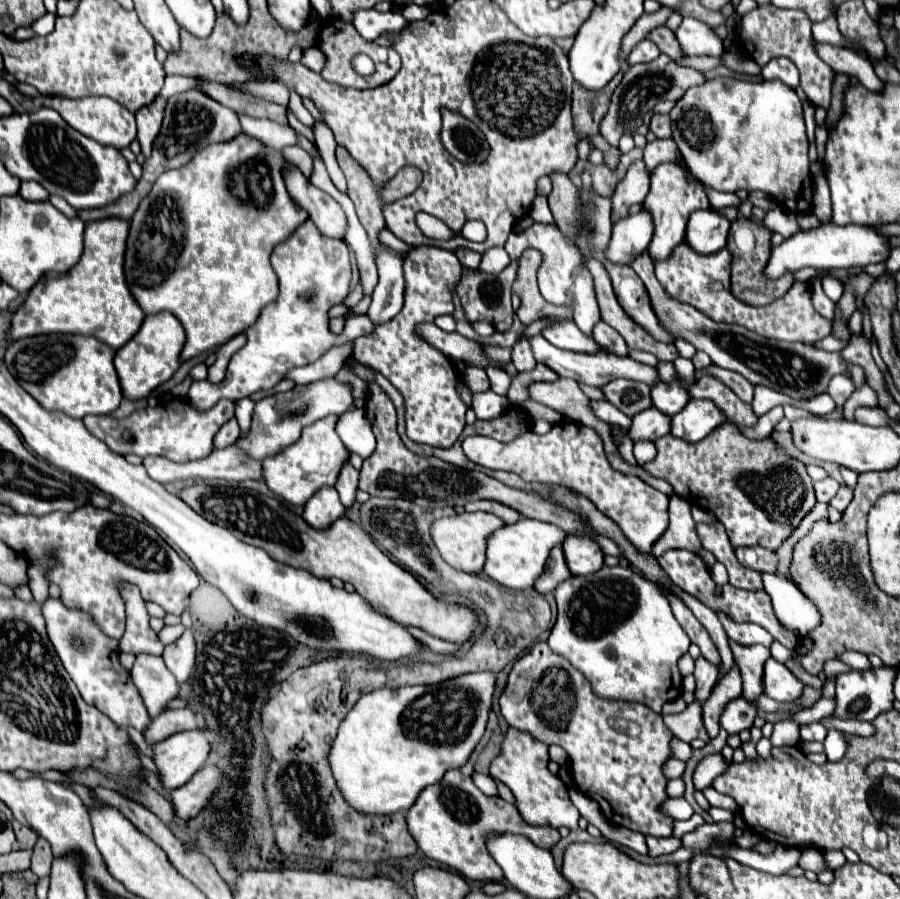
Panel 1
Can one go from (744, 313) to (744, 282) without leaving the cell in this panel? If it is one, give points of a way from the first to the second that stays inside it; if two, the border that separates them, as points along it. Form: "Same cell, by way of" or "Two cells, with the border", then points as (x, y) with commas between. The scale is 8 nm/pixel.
Two cells, with the border (726, 247), (732, 256), (730, 271), (731, 292), (737, 300), (753, 306), (764, 306), (784, 296), (794, 283)

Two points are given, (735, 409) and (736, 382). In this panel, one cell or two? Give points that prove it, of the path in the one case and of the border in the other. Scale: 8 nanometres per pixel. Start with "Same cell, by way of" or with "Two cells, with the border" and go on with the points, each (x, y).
Two cells, with the border (694, 381), (700, 380), (702, 376), (712, 376), (726, 384), (733, 392), (736, 392), (741, 400), (751, 403)

